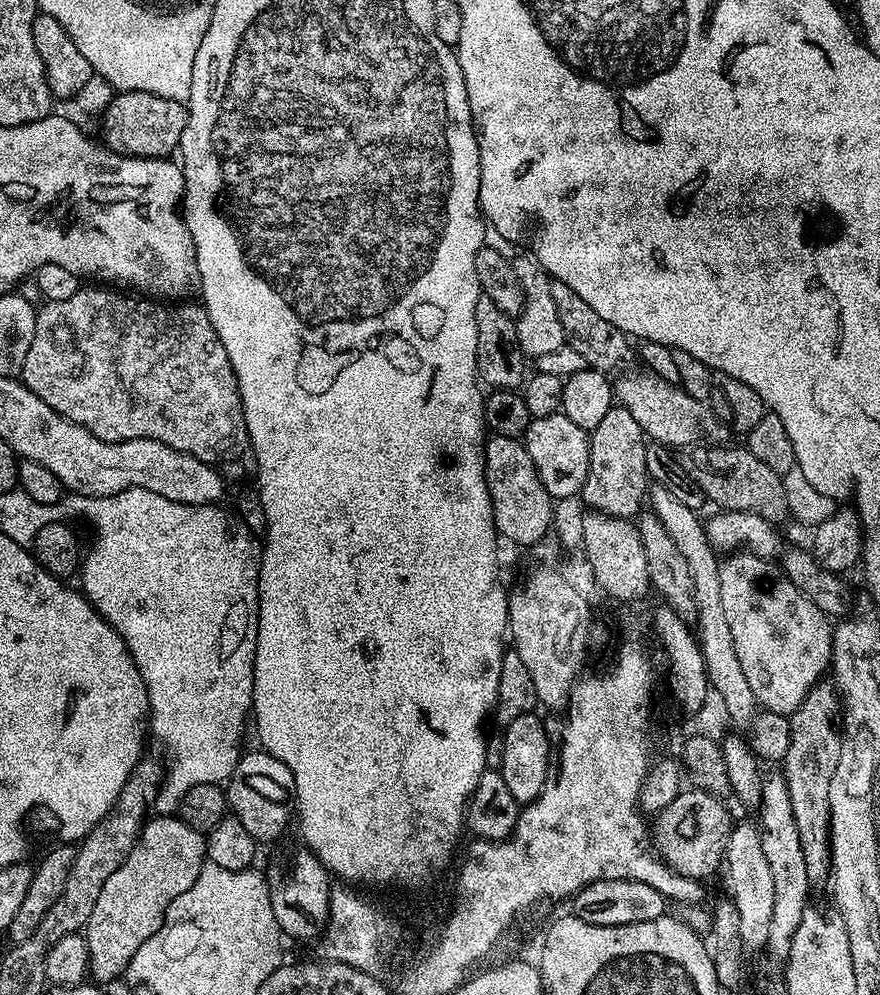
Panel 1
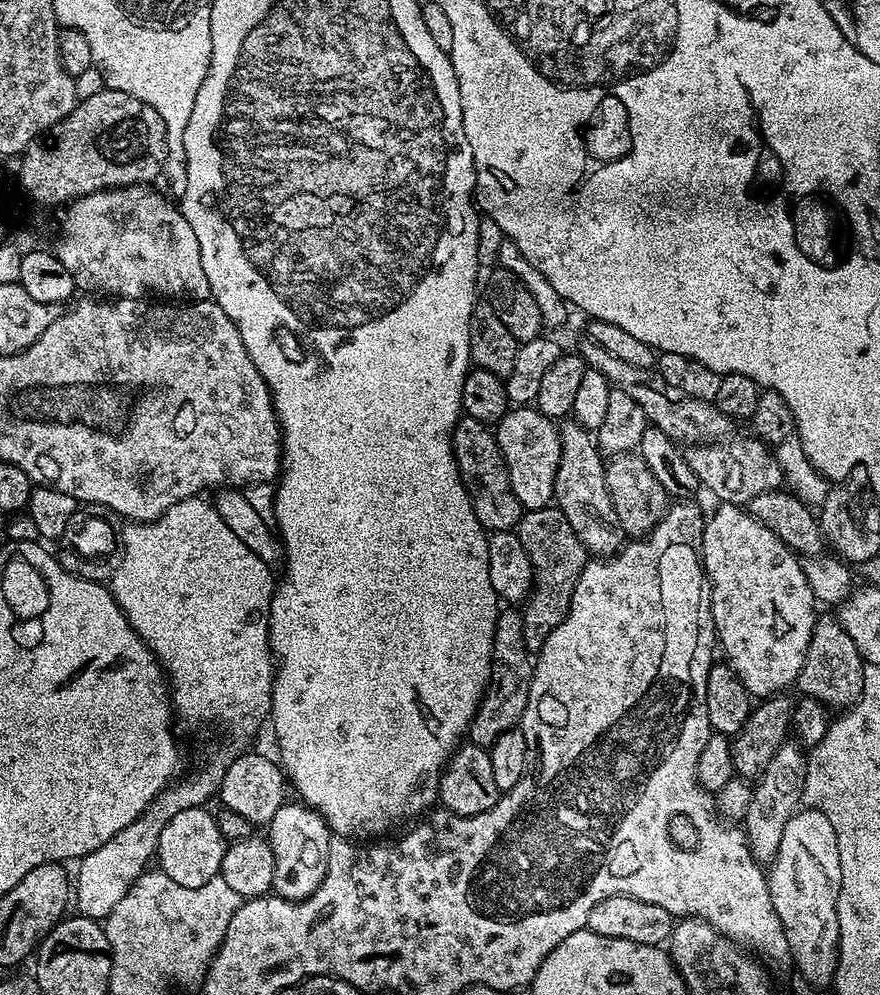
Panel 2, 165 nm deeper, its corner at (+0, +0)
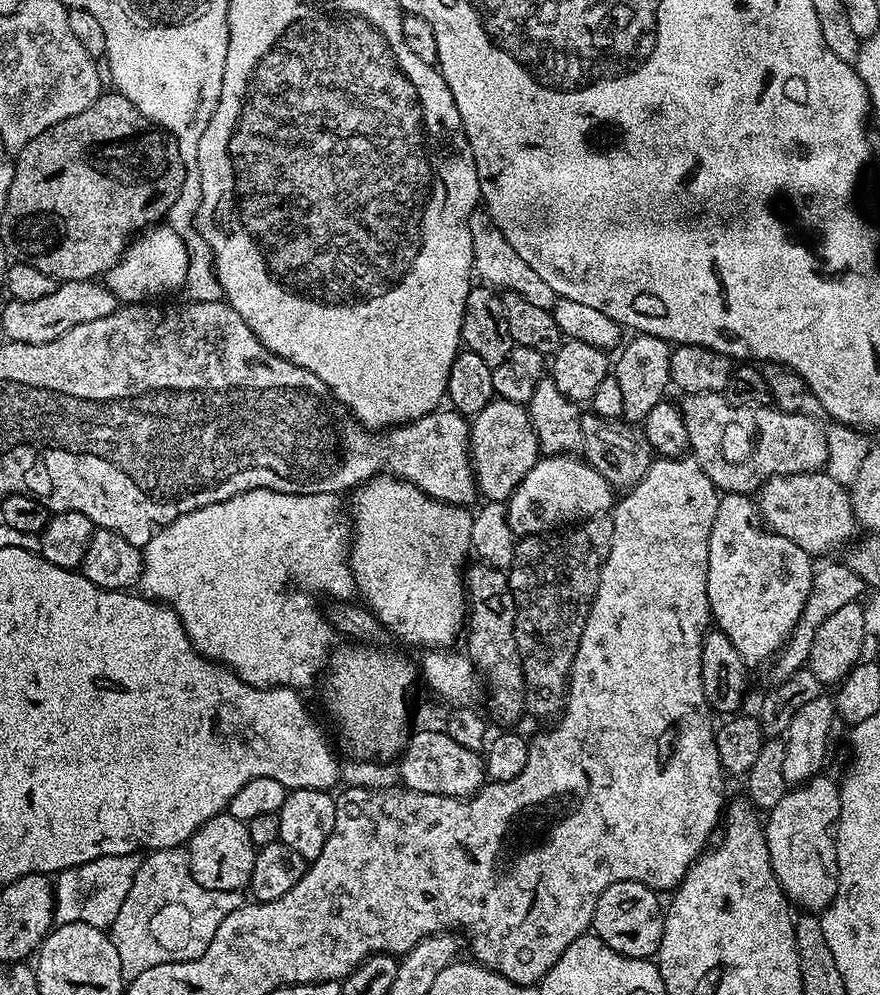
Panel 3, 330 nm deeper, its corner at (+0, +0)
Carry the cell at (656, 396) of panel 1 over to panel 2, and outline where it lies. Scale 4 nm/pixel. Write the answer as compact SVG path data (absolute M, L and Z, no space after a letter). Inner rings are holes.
M750 438L750 440L731 440L715 444L698 444L689 447L684 452L686 462L690 462L690 470L694 470L694 474L698 474L701 485L707 491L709 488L717 496L717 501L737 506L748 506L760 494L777 491L784 484L784 472L780 468L780 460L777 457L772 457L774 452L771 447L761 443L756 438Z

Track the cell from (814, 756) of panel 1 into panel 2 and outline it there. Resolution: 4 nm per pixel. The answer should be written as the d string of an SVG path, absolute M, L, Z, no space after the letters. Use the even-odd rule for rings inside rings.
M821 615L817 619L810 646L806 652L806 662L800 671L798 688L804 696L822 702L829 710L847 710L857 704L864 693L864 660L858 654L858 646L854 646L850 634L840 625L839 619Z

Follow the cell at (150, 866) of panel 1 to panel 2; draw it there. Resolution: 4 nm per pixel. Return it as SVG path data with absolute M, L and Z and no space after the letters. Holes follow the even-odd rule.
M207 807L178 810L174 818L164 823L162 838L156 847L155 859L160 860L159 871L181 882L205 884L220 875L226 841L216 825L216 817Z

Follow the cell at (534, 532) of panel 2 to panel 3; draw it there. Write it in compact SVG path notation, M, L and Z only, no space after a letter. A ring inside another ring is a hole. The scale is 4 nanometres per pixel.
M601 514L591 516L567 530L546 532L543 536L521 536L516 541L512 566L507 569L507 574L516 607L514 638L516 653L522 658L522 674L526 690L524 707L529 717L552 715L555 717L563 709L568 695L568 675L572 669L574 654L578 650L578 642L586 626L588 611L598 590L600 571L610 554L613 538L612 517Z

